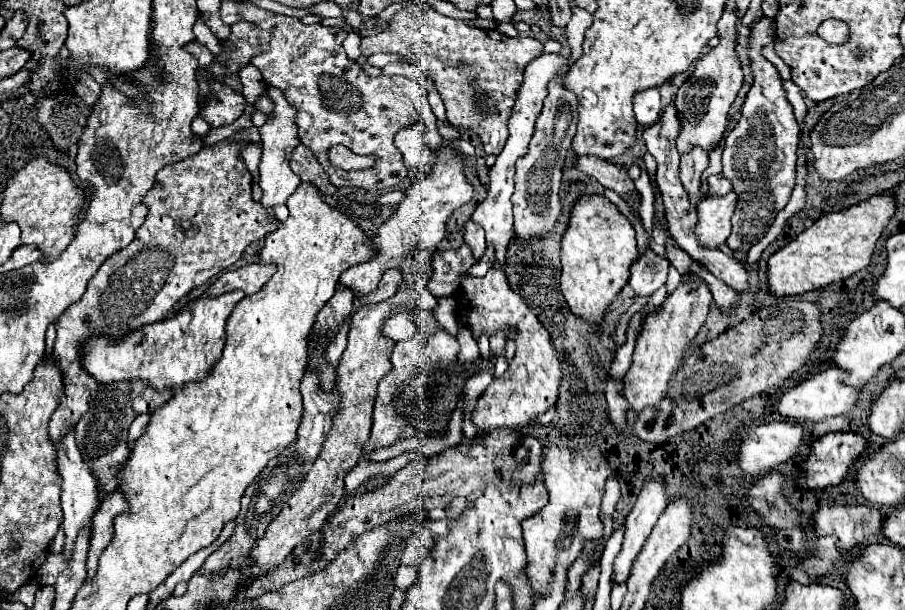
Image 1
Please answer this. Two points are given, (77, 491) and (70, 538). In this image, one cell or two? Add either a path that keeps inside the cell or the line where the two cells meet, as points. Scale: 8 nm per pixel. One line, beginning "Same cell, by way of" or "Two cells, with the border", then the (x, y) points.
Same cell, by way of (77, 519)

